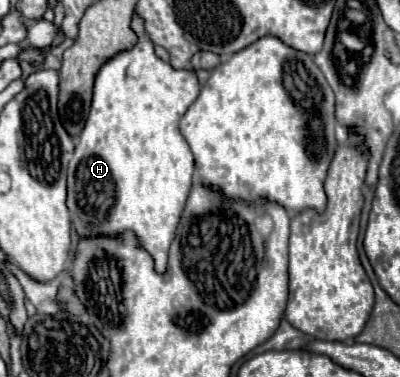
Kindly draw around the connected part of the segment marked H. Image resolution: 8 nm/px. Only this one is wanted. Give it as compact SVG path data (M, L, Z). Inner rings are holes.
M140 16L132 18L132 28L138 34L138 44L132 50L110 58L96 76L92 108L68 164L66 204L72 226L80 238L94 238L98 234L116 238L122 232L134 232L138 248L146 250L154 258L156 272L164 274L168 266L168 250L176 236L180 214L190 194L194 176L194 156L178 130L178 122L198 98L200 84L194 72L174 70L168 62L154 54L154 44L144 32Z

